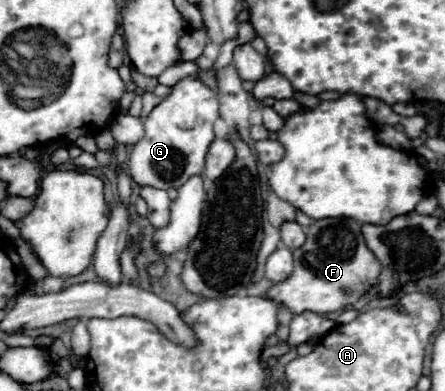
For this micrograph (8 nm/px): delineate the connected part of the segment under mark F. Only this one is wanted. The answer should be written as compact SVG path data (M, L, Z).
M323 218L315 220L307 230L307 242L293 252L295 270L285 280L275 284L267 296L275 302L285 304L293 314L305 310L317 314L339 312L349 304L355 304L365 296L381 274L381 264L373 252L365 246L361 236L361 224L351 218Z

